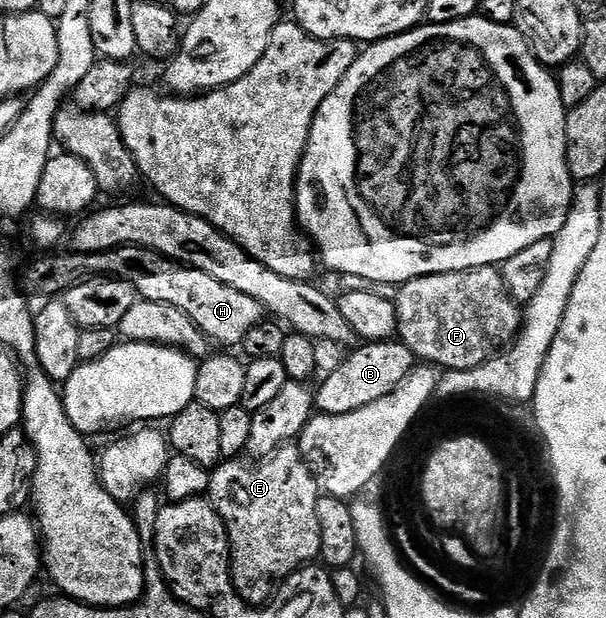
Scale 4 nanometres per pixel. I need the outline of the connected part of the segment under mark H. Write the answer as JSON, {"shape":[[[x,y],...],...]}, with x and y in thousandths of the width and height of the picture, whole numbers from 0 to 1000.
{"shape":[[[195,400],[167,409],[134,409],[116,403],[106,405],[106,413],[97,409],[78,409],[73,419],[58,419],[45,432],[45,440],[36,440],[35,458],[53,479],[78,477],[71,481],[102,481],[120,461],[140,455],[145,448],[173,445],[185,451],[203,451],[223,469],[224,479],[246,487],[272,487],[272,494],[292,494],[299,506],[305,506],[332,532],[332,539],[348,550],[350,557],[365,560],[368,565],[388,565],[399,557],[404,539],[417,532],[417,526],[436,521],[437,505],[431,487],[417,487],[417,481],[398,474],[393,468],[381,468],[378,461],[368,461],[358,455],[358,448],[345,448],[345,442],[332,442],[332,435],[305,432],[300,426],[287,426],[271,413],[261,413],[238,400]]]}

